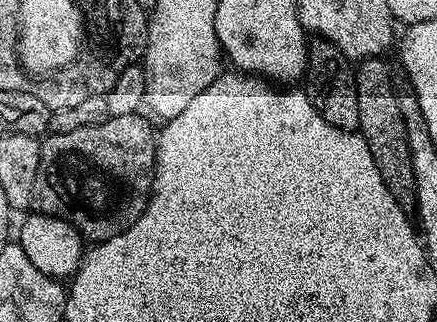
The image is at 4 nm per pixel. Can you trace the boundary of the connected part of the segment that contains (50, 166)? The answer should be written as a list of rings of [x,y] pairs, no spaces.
[[[132,112],[110,116],[107,122],[99,126],[83,126],[83,130],[46,135],[41,140],[41,157],[33,183],[32,207],[43,215],[65,220],[89,242],[110,240],[130,228],[143,214],[149,195],[153,193],[158,133],[155,128],[153,132],[152,123],[154,121],[148,115]]]

